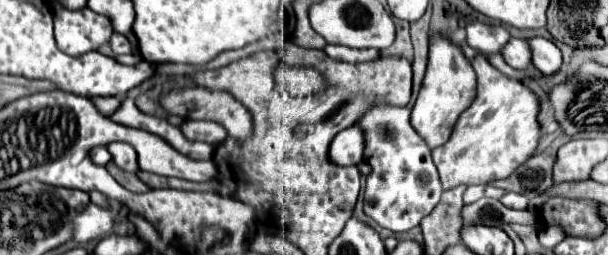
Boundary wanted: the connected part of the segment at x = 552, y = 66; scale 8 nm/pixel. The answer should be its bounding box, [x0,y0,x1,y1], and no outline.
[527,37,561,75]

